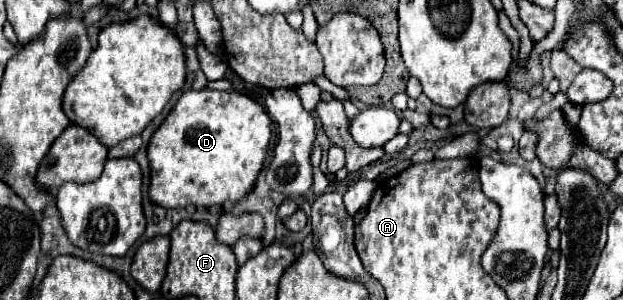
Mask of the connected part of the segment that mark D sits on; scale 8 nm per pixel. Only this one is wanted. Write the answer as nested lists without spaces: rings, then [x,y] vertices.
[[[211,88],[185,92],[149,140],[149,200],[163,208],[239,202],[251,192],[263,168],[269,140],[271,118],[249,96]]]

